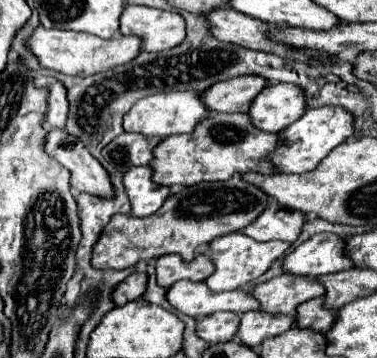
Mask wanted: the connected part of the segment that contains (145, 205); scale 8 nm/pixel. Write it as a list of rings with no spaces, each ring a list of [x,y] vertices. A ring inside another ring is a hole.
[[[131,167],[123,175],[123,187],[131,203],[133,217],[153,215],[169,197],[169,187],[151,181],[151,167]]]

